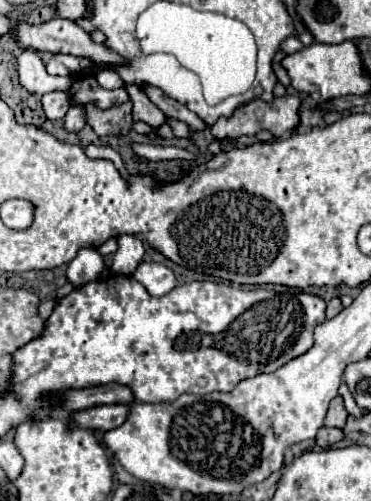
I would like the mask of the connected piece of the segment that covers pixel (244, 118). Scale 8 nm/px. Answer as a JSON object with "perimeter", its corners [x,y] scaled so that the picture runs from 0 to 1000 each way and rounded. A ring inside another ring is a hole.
{"perimeter":[[[798,190],[739,194],[728,206],[685,198],[636,214],[620,234],[593,234],[571,250],[571,269],[582,277],[636,277],[647,269],[690,269],[701,257],[722,257],[733,269],[755,273],[803,250],[803,214],[809,198]]]}

